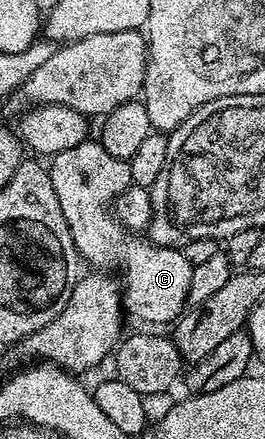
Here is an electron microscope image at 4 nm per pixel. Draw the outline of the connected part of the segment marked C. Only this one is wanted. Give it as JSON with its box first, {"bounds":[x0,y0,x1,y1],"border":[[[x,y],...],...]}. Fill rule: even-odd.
{"bounds":[48,140,193,323],"border":[[[89,140],[78,144],[78,148],[66,148],[66,152],[51,155],[48,175],[81,259],[100,272],[112,272],[115,266],[124,266],[122,306],[127,317],[129,314],[140,322],[175,323],[188,306],[193,266],[186,260],[183,249],[157,246],[125,230],[112,213],[116,195],[132,185],[127,161],[110,156],[99,140]]]}

